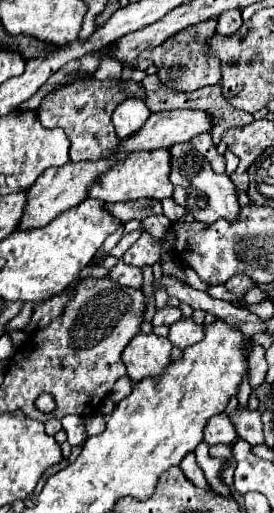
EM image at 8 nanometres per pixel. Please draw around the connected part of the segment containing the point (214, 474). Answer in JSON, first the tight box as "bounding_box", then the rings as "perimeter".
{"bounding_box":[194,442,232,494],"perimeter":[[[201,442],[200,446],[194,450],[196,458],[198,458],[198,464],[202,464],[202,470],[204,470],[204,476],[206,480],[210,482],[210,486],[216,488],[216,492],[222,492],[222,494],[232,494],[228,486],[220,484],[220,468],[222,468],[222,462],[224,458],[212,458],[208,454],[208,444],[206,442]]]}

